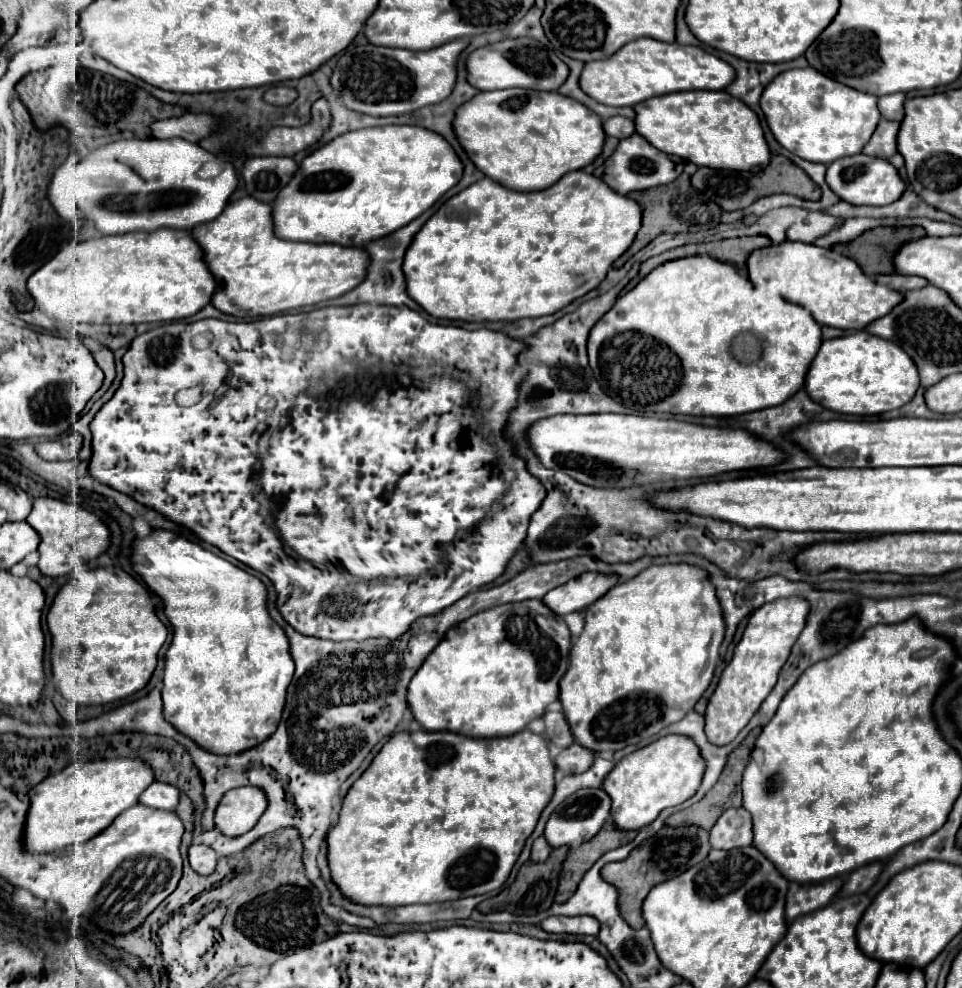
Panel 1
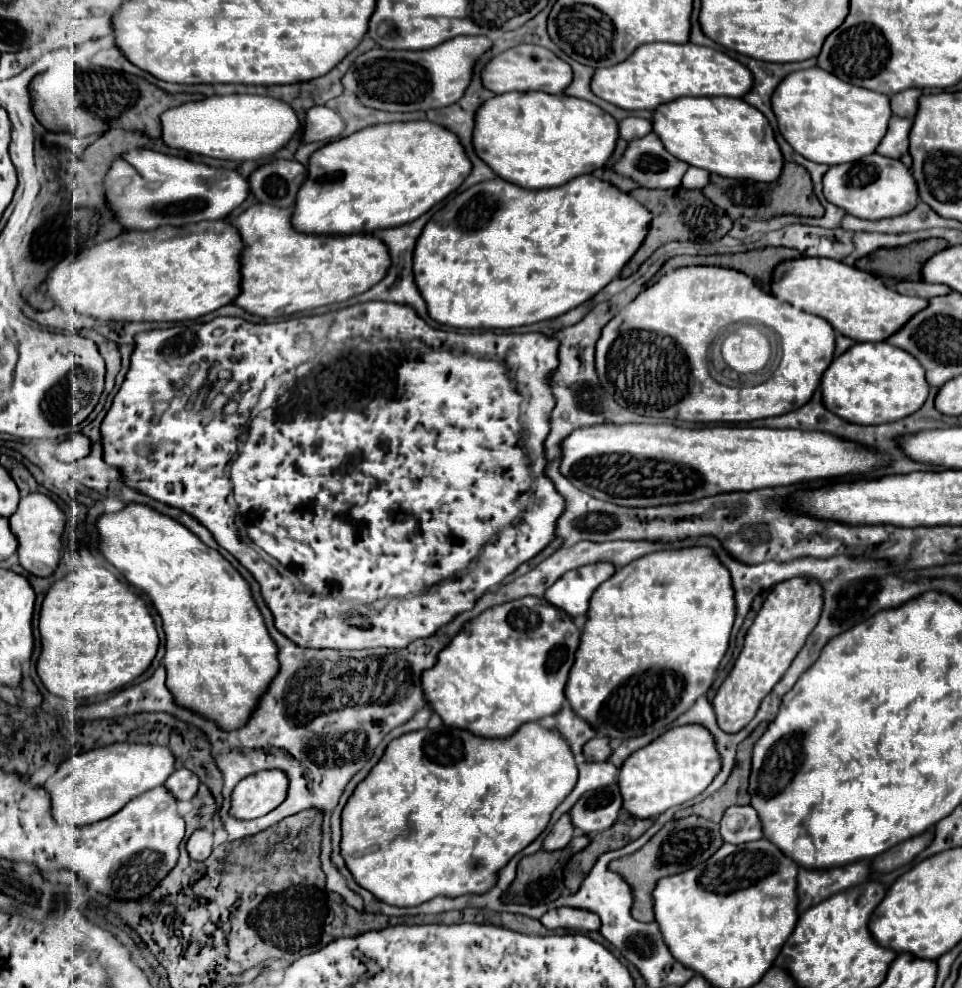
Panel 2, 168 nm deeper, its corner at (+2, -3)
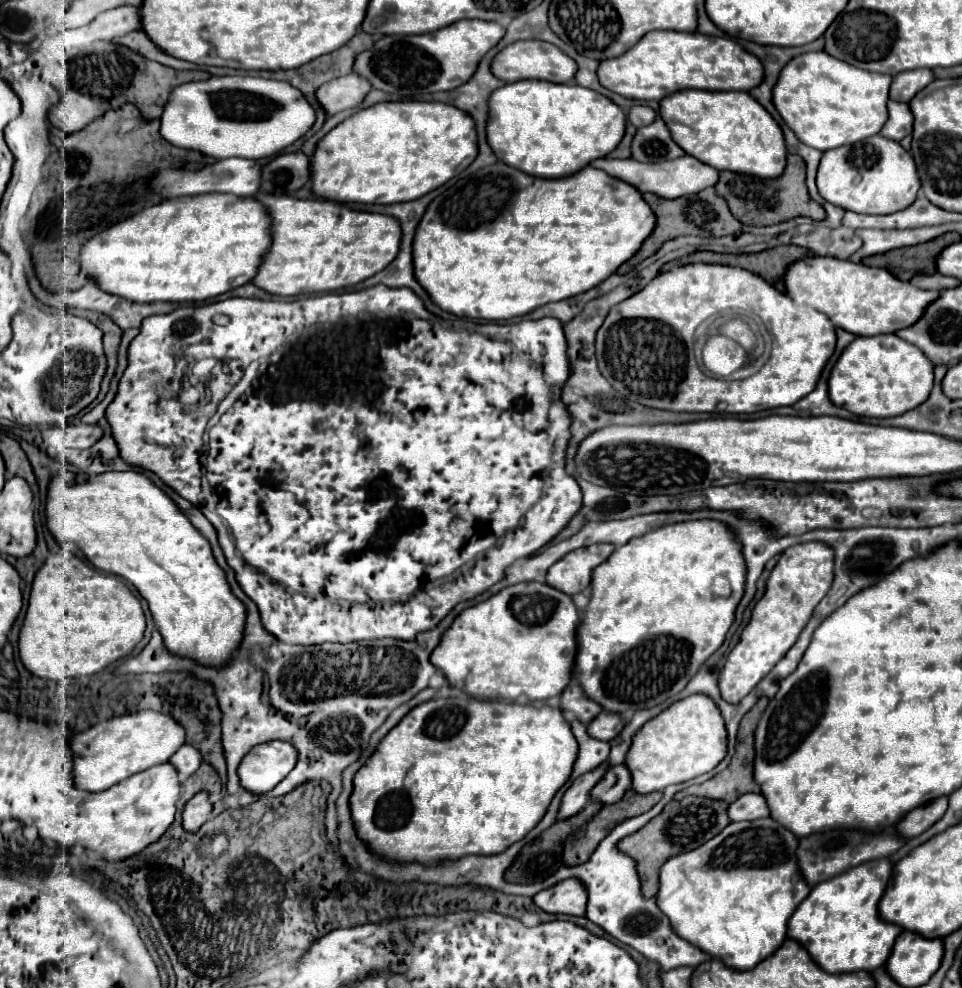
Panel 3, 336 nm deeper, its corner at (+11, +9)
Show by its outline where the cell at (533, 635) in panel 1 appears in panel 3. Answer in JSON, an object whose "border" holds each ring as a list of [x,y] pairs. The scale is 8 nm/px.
{"border":[[[524,582],[502,588],[488,600],[466,608],[444,632],[430,660],[442,670],[442,674],[452,686],[462,688],[468,696],[484,700],[496,696],[504,700],[516,700],[520,694],[526,694],[528,700],[532,702],[548,700],[552,696],[562,694],[562,690],[572,680],[578,626],[580,626],[580,614],[572,602],[572,596],[564,594],[558,588],[552,588],[546,582]]]}

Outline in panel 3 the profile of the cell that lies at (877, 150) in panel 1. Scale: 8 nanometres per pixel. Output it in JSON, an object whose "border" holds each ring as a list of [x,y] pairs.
{"border":[[[888,100],[888,112],[890,112],[890,116],[888,116],[884,128],[880,130],[880,134],[884,134],[890,140],[896,140],[896,142],[900,142],[904,136],[912,134],[914,116],[906,102]]]}

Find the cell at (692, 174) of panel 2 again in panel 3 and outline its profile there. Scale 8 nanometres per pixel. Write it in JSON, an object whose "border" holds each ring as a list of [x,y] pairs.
{"border":[[[682,156],[682,158],[676,158],[676,160],[668,160],[668,162],[656,162],[656,164],[644,164],[644,162],[636,162],[636,160],[612,160],[612,158],[600,158],[600,160],[594,160],[590,166],[594,168],[600,168],[604,170],[606,174],[614,176],[614,178],[620,178],[632,186],[636,186],[640,192],[652,192],[652,194],[658,194],[662,198],[680,198],[680,196],[686,196],[686,194],[696,194],[708,186],[716,186],[718,178],[720,178],[720,172],[692,156]]]}

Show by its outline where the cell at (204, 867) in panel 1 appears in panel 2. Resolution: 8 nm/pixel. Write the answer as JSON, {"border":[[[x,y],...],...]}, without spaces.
{"border":[[[195,830],[191,834],[191,838],[187,840],[187,852],[189,852],[191,860],[205,862],[209,858],[211,850],[213,850],[213,834],[211,832]]]}

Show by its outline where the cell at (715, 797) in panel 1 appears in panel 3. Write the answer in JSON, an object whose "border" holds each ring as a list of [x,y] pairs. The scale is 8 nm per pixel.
{"border":[[[760,698],[756,702],[756,706],[744,716],[744,720],[740,722],[740,732],[738,732],[738,744],[736,744],[736,754],[730,762],[730,766],[726,770],[722,770],[720,774],[716,774],[714,778],[706,780],[704,784],[694,784],[694,786],[688,786],[686,790],[678,792],[674,798],[676,800],[682,800],[684,796],[688,794],[694,794],[694,796],[708,796],[708,798],[716,798],[716,800],[728,800],[728,802],[734,802],[738,796],[746,794],[746,792],[760,792],[760,786],[754,782],[754,730],[762,718],[762,712],[764,708],[768,706],[768,698]]]}

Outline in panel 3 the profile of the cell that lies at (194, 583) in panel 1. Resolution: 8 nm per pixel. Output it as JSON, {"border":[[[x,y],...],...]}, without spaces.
{"border":[[[132,470],[104,472],[84,484],[64,486],[56,474],[48,484],[46,526],[60,544],[74,542],[92,566],[122,576],[134,584],[140,596],[148,602],[154,622],[172,652],[196,656],[198,662],[208,666],[224,664],[226,656],[232,656],[240,642],[240,628],[244,628],[244,604],[230,592],[224,570],[216,564],[208,540],[178,510],[174,500],[154,486],[150,478]]]}

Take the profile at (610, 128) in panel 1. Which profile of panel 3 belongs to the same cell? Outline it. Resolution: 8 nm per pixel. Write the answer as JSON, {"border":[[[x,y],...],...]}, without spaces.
{"border":[[[632,106],[628,112],[628,122],[632,122],[636,128],[652,124],[654,118],[656,118],[656,112],[648,106]]]}

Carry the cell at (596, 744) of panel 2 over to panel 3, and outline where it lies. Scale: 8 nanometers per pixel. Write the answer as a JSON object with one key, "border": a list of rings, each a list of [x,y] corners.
{"border":[[[600,712],[600,716],[596,716],[596,720],[588,724],[588,734],[598,740],[612,740],[624,730],[626,722],[628,720],[624,720],[616,712]]]}

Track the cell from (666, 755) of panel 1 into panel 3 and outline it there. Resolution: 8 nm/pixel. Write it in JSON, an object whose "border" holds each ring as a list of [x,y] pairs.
{"border":[[[692,694],[670,704],[636,732],[626,764],[632,772],[632,788],[640,794],[648,794],[714,770],[726,752],[728,732],[718,704],[706,694]]]}

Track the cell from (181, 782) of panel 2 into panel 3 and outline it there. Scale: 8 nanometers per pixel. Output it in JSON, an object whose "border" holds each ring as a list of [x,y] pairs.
{"border":[[[184,744],[184,746],[172,756],[170,762],[178,768],[178,772],[190,776],[190,774],[194,774],[194,772],[200,768],[200,764],[202,764],[202,754],[200,754],[200,750],[194,748],[192,744]]]}

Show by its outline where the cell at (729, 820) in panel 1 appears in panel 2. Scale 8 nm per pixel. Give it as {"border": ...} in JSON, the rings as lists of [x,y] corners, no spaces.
{"border":[[[729,806],[721,818],[721,838],[729,844],[745,844],[761,838],[761,824],[753,806]]]}

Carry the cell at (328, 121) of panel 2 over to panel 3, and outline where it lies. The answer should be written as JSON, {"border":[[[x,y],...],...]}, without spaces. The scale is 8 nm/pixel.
{"border":[[[350,72],[320,86],[316,98],[324,106],[328,116],[332,116],[346,108],[356,108],[370,90],[372,84],[368,84],[364,76],[360,76],[358,72]]]}

